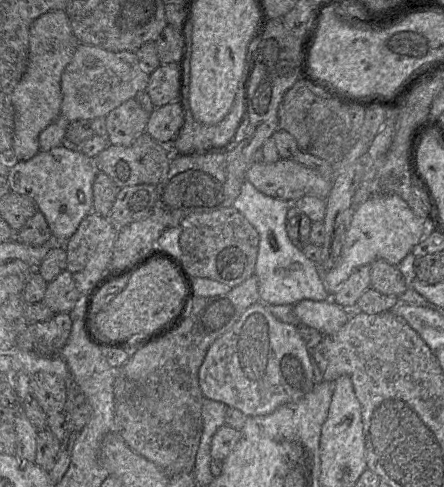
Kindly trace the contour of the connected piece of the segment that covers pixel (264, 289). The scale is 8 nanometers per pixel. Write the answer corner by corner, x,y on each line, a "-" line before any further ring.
246,180
241,186
239,195
232,204
232,207
238,210
254,226
259,234
254,275
258,281
260,302
266,305
294,305
302,300
325,301
330,299
324,287
320,266
309,260
301,248
295,246
288,237
286,231
286,215
293,203
267,196

